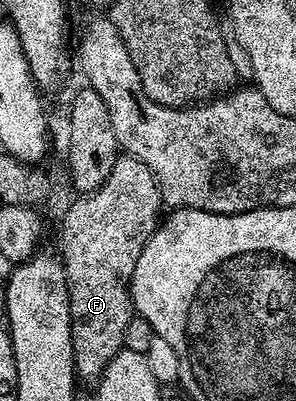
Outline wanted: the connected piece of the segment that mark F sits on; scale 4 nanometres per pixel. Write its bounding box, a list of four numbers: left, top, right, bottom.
[59,154,162,384]

